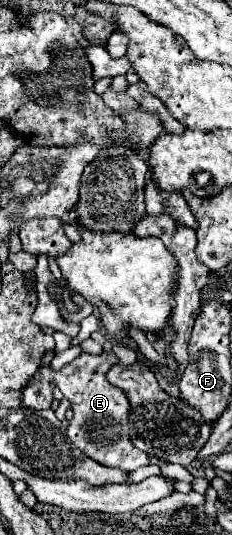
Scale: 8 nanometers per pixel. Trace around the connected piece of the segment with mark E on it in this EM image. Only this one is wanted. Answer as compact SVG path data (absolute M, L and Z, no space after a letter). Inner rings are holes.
M83 352L71 364L63 366L61 370L51 370L49 366L39 368L33 378L29 378L27 388L21 394L21 406L31 410L47 408L47 392L51 392L51 384L59 386L63 396L71 402L73 420L67 426L69 440L91 460L103 466L115 466L123 472L133 472L141 466L149 466L149 456L135 448L131 438L127 438L127 422L129 422L129 400L123 390L113 386L107 380L107 372L115 366L119 358L113 352L103 352L99 356ZM91 426L91 430L87 430Z

